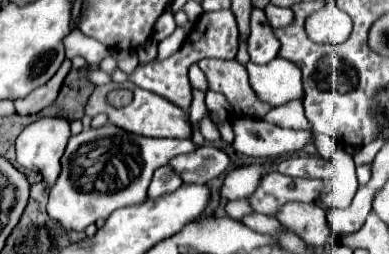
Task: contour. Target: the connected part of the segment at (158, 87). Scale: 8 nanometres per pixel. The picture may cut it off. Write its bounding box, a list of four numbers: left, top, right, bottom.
[111,29,205,109]

